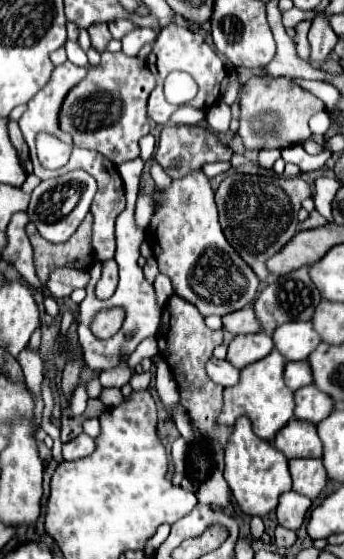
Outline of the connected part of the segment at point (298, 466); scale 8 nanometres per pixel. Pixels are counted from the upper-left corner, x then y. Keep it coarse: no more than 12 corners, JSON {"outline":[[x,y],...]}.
{"outline":[[292,459],[294,491],[316,499],[328,477],[320,459]]}

